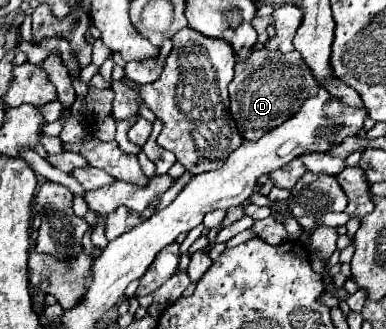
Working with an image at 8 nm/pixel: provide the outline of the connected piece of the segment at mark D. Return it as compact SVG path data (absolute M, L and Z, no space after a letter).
M252 52L248 60L236 62L236 76L228 90L230 112L244 140L258 140L268 130L280 126L288 116L298 112L304 100L318 92L318 82L300 52Z

